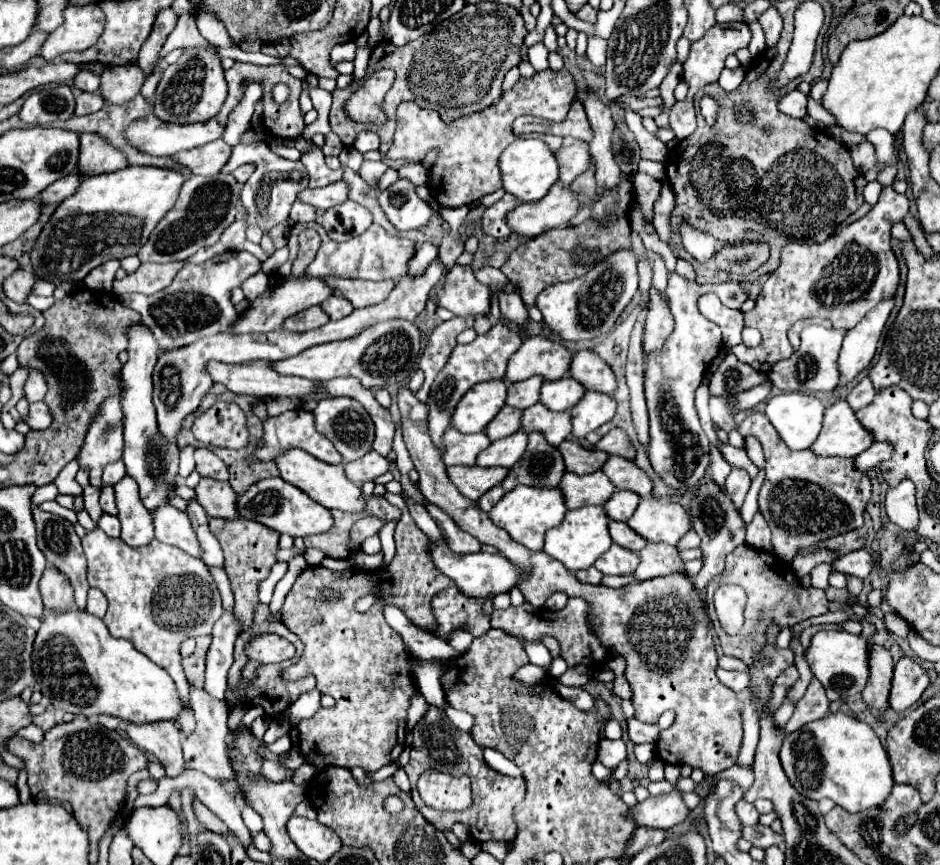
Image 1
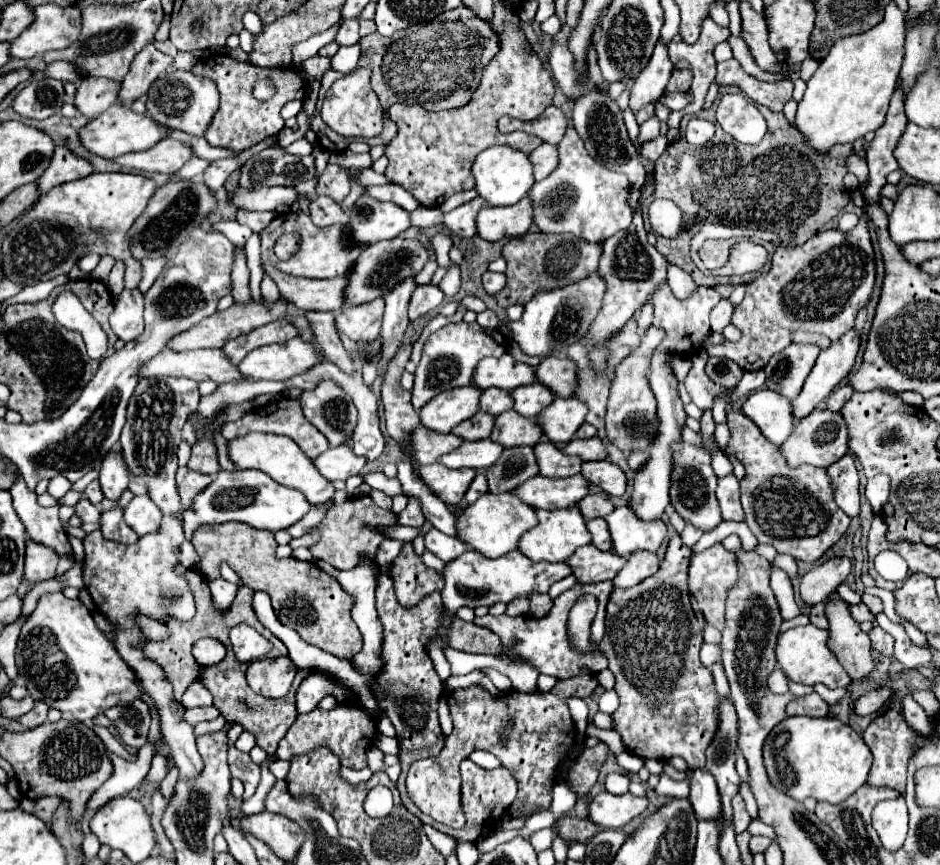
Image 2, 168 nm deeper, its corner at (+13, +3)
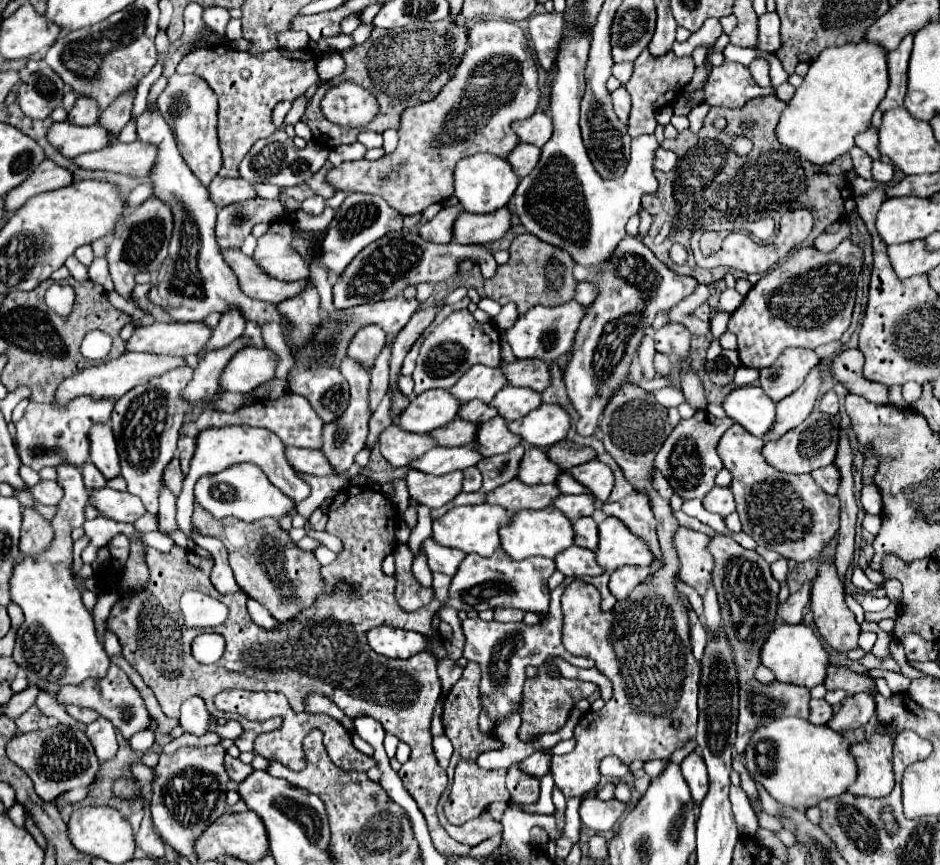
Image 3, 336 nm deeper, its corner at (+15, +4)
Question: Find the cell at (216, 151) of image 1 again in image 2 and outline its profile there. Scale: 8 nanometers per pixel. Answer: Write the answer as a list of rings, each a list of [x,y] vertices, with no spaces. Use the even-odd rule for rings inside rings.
[[[163,138],[153,148],[147,148],[143,152],[129,152],[129,154],[117,156],[113,160],[117,164],[123,164],[127,168],[135,168],[135,170],[141,170],[141,172],[173,174],[191,156],[193,156],[193,152],[187,144],[181,144],[177,140],[171,140],[171,138]]]

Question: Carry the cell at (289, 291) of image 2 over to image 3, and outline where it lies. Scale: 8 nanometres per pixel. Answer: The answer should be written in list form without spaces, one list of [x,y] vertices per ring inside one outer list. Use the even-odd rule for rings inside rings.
[[[223,251],[225,261],[229,263],[229,267],[233,267],[237,279],[239,279],[239,287],[245,295],[249,295],[251,299],[259,299],[259,301],[269,301],[269,303],[281,303],[285,299],[297,297],[301,295],[307,287],[311,287],[309,279],[301,279],[301,281],[279,281],[275,277],[271,277],[269,273],[265,273],[261,269],[261,265],[243,255],[241,251]]]

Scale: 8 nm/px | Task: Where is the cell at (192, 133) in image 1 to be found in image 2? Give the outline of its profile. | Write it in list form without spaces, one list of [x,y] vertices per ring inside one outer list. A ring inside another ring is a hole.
[[[117,102],[103,112],[103,116],[89,120],[81,130],[79,130],[79,140],[81,144],[91,152],[101,158],[117,158],[127,152],[139,152],[147,150],[153,144],[157,144],[161,138],[165,138],[165,130],[157,126],[149,116],[135,114],[131,110],[130,102]]]

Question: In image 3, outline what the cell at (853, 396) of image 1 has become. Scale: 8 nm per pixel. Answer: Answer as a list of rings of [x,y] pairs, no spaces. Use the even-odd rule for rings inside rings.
[[[827,391],[819,403],[819,409],[823,413],[829,413],[829,415],[837,415],[839,413],[839,397],[835,391]]]

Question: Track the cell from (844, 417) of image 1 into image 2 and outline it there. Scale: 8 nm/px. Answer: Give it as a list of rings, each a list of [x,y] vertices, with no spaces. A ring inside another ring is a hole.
[[[815,408],[809,416],[805,416],[797,426],[795,432],[779,446],[779,452],[787,460],[791,468],[797,468],[801,464],[811,464],[811,466],[821,466],[827,468],[839,458],[847,454],[847,426],[845,420],[839,412],[831,412],[827,408]]]

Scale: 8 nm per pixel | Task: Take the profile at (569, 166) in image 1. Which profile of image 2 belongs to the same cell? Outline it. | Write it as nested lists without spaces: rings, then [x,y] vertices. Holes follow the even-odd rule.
[[[541,144],[537,146],[531,154],[529,154],[529,160],[533,164],[533,176],[535,180],[543,180],[545,176],[549,176],[557,164],[559,164],[559,158],[557,158],[557,146],[553,144]]]

